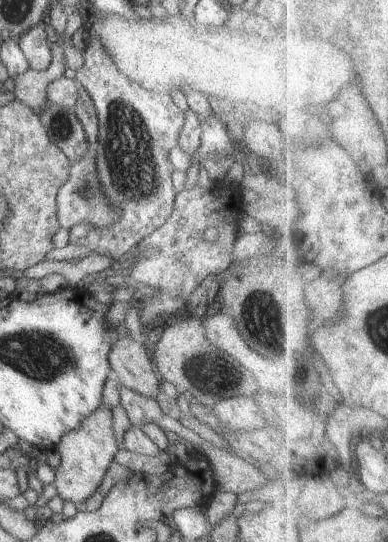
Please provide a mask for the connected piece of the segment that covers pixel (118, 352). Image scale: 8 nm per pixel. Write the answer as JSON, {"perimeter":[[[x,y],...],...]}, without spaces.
{"perimeter":[[[116,329],[116,335],[108,360],[117,373],[118,382],[123,390],[141,394],[156,401],[159,391],[159,379],[151,368],[151,358],[147,356],[146,344],[137,342],[127,329]]]}

